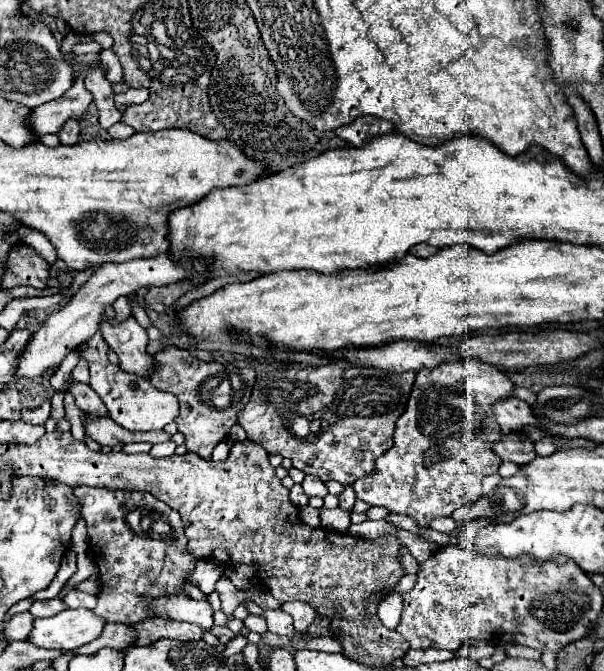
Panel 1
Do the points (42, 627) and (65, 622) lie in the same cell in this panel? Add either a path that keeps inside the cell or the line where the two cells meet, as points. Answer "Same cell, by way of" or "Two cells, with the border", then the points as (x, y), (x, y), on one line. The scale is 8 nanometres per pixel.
Same cell, by way of (53, 625)

